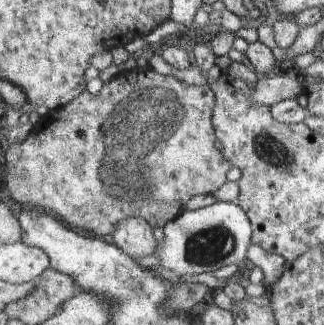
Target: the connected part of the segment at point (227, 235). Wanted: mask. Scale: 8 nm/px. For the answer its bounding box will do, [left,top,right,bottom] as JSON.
[148,200,253,281]

